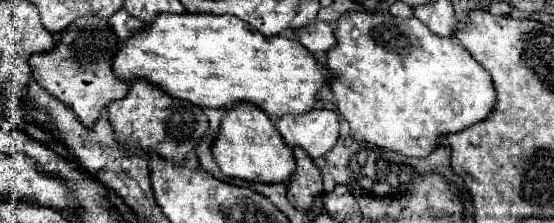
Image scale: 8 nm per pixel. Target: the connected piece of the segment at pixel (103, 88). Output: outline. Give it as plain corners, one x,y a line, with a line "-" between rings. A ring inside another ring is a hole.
85,16
77,18
77,22
69,24
53,50
45,54
35,54
29,58
29,66
33,70
33,78
55,98
65,102
85,126
93,126
99,118
101,110
113,102
125,98
131,84
119,80
113,74
113,54
117,54
117,40
113,28
107,18
101,16

